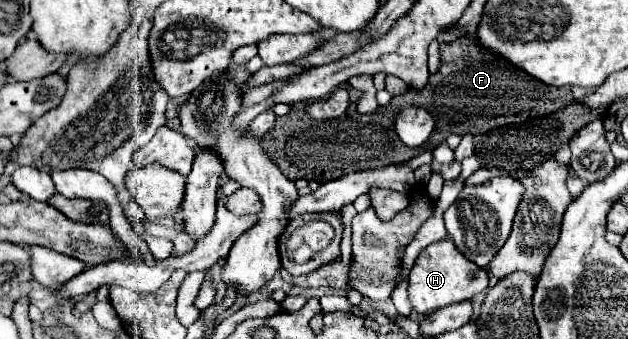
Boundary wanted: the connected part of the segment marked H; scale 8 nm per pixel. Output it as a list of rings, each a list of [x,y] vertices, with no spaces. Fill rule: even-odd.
[[[450,238],[438,240],[434,244],[428,244],[416,258],[414,266],[410,268],[408,276],[408,300],[412,308],[420,314],[438,310],[442,306],[472,300],[476,294],[488,288],[488,276],[486,270],[478,268],[476,264],[470,264],[456,248]]]

